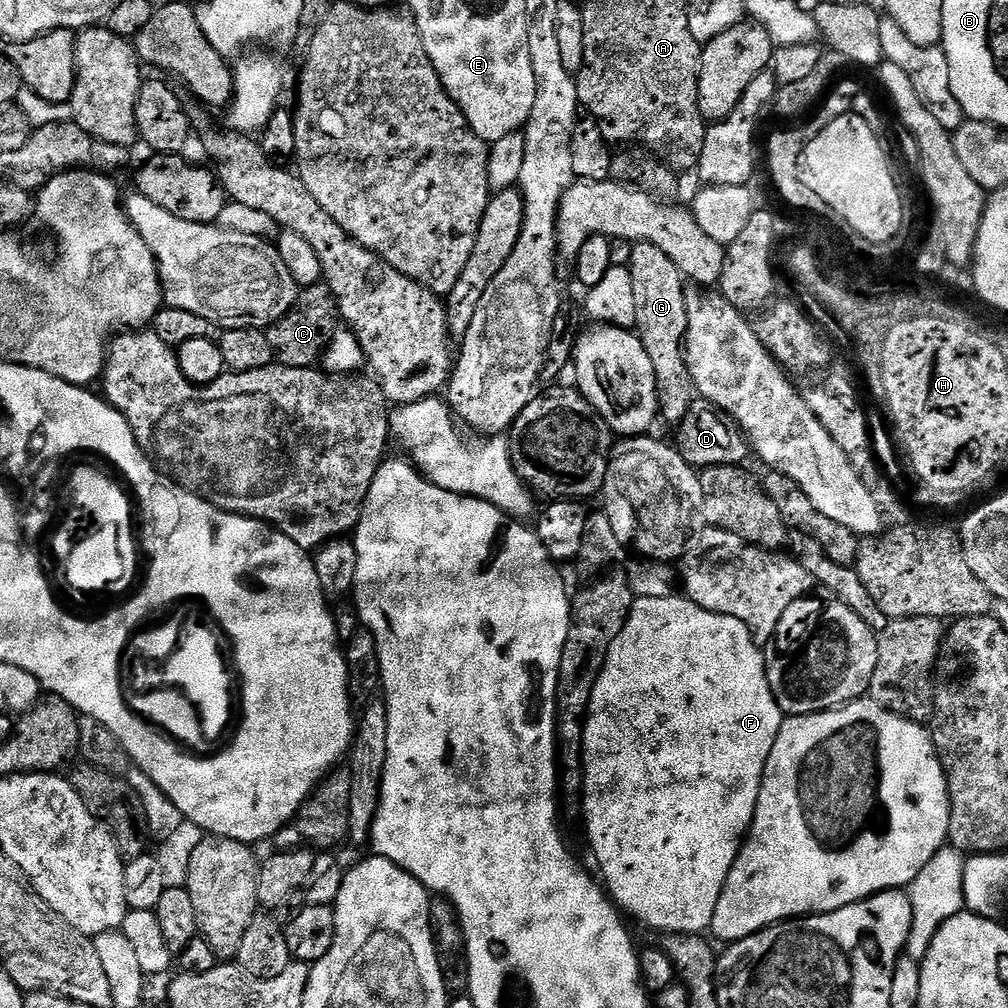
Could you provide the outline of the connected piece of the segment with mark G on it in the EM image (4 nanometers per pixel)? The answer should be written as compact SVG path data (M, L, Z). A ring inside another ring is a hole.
M636 242L633 246L632 281L634 296L638 302L636 323L638 335L644 344L646 354L650 354L650 362L654 362L656 388L660 391L660 410L663 419L678 422L686 418L692 401L697 399L696 384L688 369L686 341L688 338L688 292L686 277L678 270L678 266L664 254L658 246Z

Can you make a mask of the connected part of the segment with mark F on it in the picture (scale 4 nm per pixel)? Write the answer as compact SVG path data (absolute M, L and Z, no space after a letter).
M680 594L666 598L639 598L632 605L632 613L622 634L614 638L594 686L582 745L582 789L588 840L600 863L599 875L606 881L613 901L625 913L633 912L646 927L657 928L660 934L704 934L711 929L722 886L726 886L726 878L752 826L766 762L770 758L770 750L774 750L778 730L786 719L768 681L766 656L760 652L763 651L756 643L756 637L742 622L738 622L738 618L714 614Z

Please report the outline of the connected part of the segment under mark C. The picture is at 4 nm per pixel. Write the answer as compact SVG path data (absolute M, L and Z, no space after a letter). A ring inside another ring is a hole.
M308 286L297 295L296 305L278 323L267 329L267 334L279 363L286 365L287 368L310 368L321 363L324 351L328 349L328 344L334 338L336 329L341 327L341 324L340 305L335 294L326 286Z

